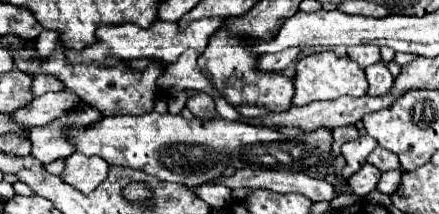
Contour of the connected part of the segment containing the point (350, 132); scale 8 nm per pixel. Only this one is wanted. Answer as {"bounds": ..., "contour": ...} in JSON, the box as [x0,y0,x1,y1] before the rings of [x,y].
{"bounds":[332,125,359,157],"contour":[[[354,125],[338,127],[333,130],[334,144],[332,147],[332,156],[337,157],[341,154],[341,146],[343,143],[353,141],[359,137],[359,130]]]}

